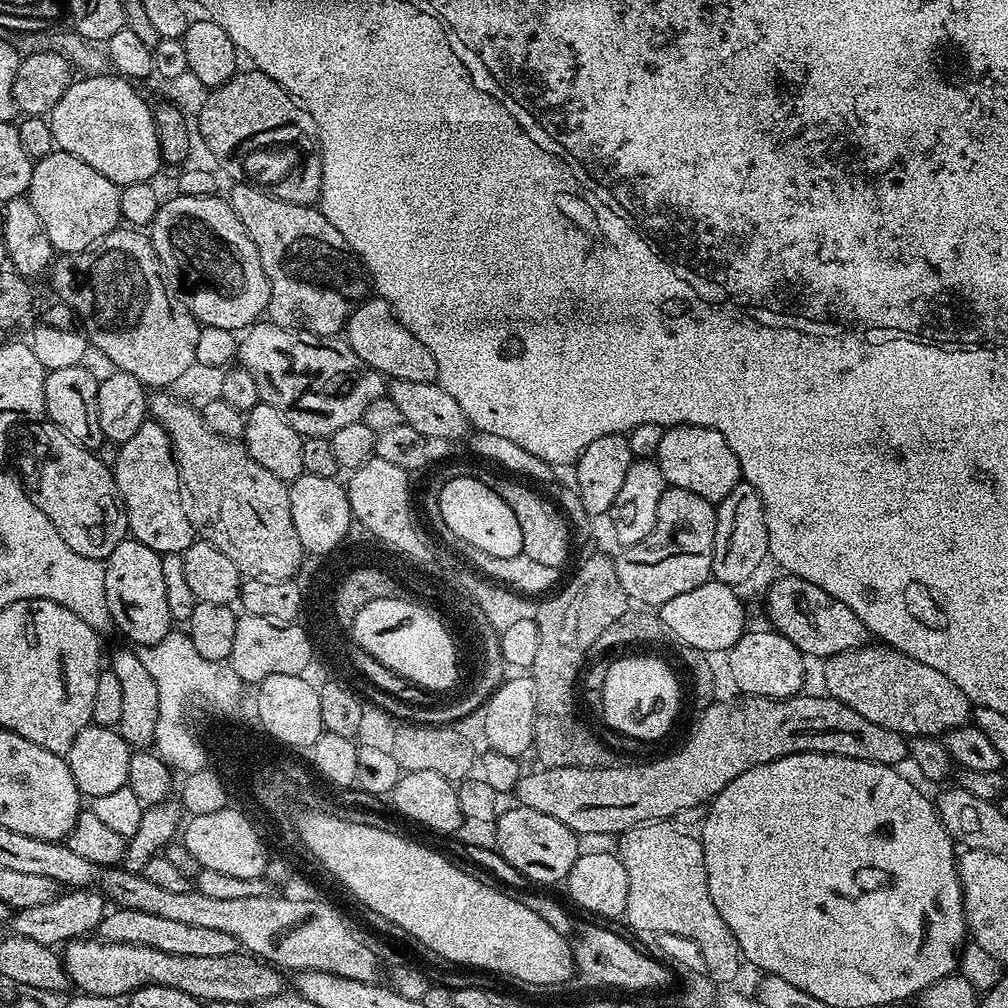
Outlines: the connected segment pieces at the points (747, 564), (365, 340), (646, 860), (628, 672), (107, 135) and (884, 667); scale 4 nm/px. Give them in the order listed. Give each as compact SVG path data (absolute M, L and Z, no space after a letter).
M741 482L716 504L711 579L723 584L741 586L768 559L768 531L762 498L758 498L758 490L754 490L754 486Z
M379 298L363 300L350 314L346 325L348 345L371 368L389 381L405 380L406 382L433 382L438 374L434 354L402 326L402 322L392 313L392 307Z
M654 820L650 824L640 824L636 828L629 828L627 832L619 837L620 848L618 847L618 855L622 866L626 866L626 878L630 878L630 894L626 894L626 910L623 919L628 920L628 924L636 932L661 932L664 936L681 936L684 942L698 942L702 949L699 959L704 961L707 975L711 976L717 985L731 985L732 979L737 974L737 967L742 961L740 955L740 947L738 946L738 938L734 938L734 934L730 934L730 926L726 926L726 922L722 922L722 914L718 914L718 906L714 906L714 898L710 898L710 886L706 878L706 866L704 865L704 851L700 845L699 839L695 835L692 836L688 832L683 832L680 828L675 828L675 823L668 820Z
M624 656L611 661L601 690L600 712L614 731L632 740L660 740L680 712L680 680L675 670L656 656Z
M88 74L73 79L58 106L52 108L50 123L56 148L74 154L74 158L82 158L86 166L94 166L98 174L106 174L115 184L151 181L151 176L162 168L152 108L127 79L108 75Z
M879 642L834 654L823 661L824 688L827 695L838 702L858 710L858 714L886 726L886 730L901 732L906 738L913 736L943 737L950 730L962 728L974 716L971 699L938 670L918 662L896 648Z

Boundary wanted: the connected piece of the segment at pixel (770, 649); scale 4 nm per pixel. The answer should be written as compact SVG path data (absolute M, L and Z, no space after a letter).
M767 630L768 632L745 631L742 638L733 648L726 653L728 668L732 671L732 680L737 684L739 691L745 696L765 696L771 700L785 700L791 696L801 695L804 688L804 653L790 642L780 632Z

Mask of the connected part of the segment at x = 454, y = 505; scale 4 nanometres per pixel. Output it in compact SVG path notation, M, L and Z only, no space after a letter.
M474 477L453 478L446 483L438 498L441 507L441 520L453 532L462 538L462 542L470 542L470 546L478 546L478 550L486 550L486 554L494 554L494 558L514 558L522 553L522 530L518 527L518 518L514 518L514 510L506 506L506 502L486 482Z

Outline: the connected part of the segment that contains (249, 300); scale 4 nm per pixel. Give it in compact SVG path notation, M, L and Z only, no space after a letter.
M176 194L173 197L173 200L165 199L161 203L150 225L152 245L169 289L178 296L180 292L184 299L181 300L183 307L205 328L239 333L257 323L268 311L270 282L266 278L266 270L262 270L262 258L258 258L258 250L250 234L246 234L242 222L238 222L238 214L234 214L227 199L219 195L190 198Z

